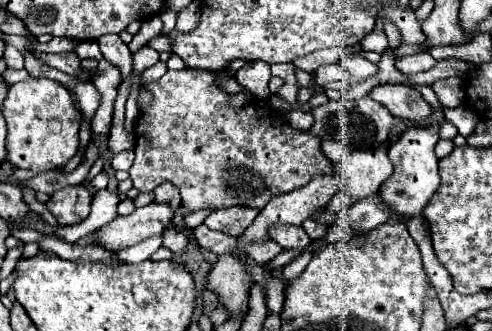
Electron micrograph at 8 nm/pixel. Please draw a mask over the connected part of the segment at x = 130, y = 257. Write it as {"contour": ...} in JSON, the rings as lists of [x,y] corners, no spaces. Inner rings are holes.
{"contour":[[[162,235],[160,237],[150,237],[148,241],[140,241],[136,245],[120,249],[116,255],[122,263],[137,264],[150,259],[150,255],[156,252],[156,249],[162,245]]]}

